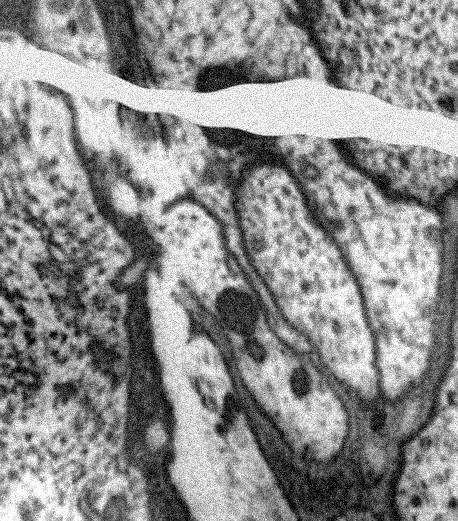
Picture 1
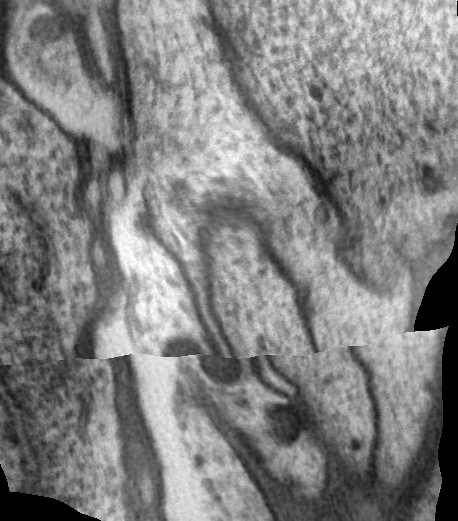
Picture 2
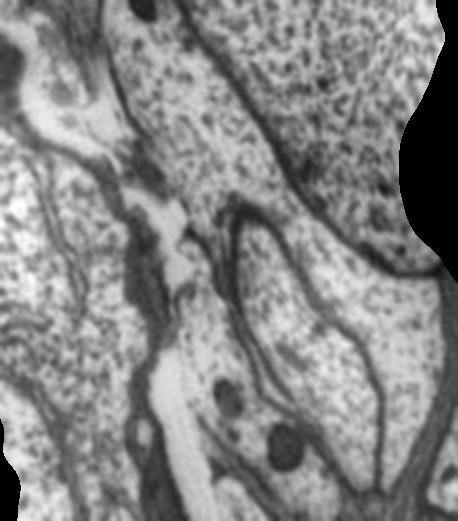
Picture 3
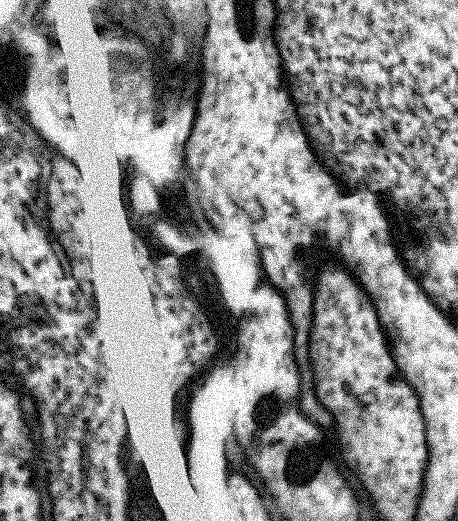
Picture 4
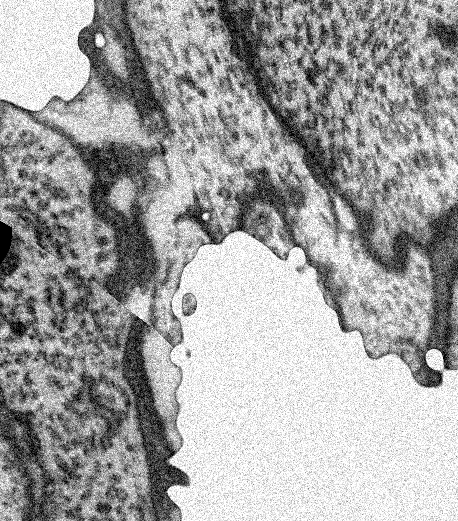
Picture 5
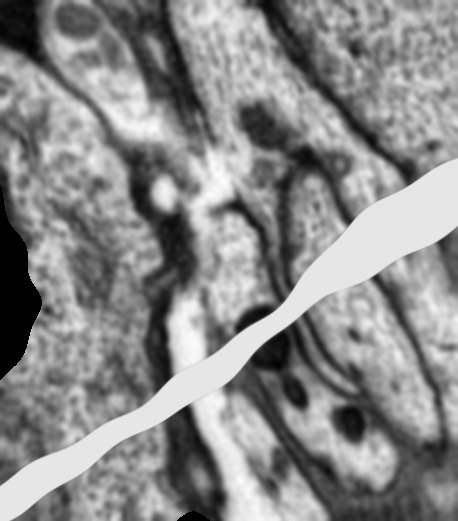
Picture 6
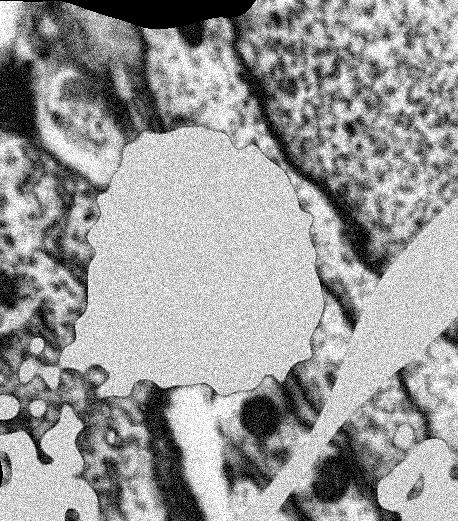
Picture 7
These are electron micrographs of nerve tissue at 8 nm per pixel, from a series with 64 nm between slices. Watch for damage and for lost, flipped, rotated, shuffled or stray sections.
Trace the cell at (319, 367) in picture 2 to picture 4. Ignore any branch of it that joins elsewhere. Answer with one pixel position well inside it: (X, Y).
(379, 418)

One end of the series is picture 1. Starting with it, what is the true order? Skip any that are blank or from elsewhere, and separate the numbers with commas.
1, 6, 5, 2, 7, 4, 3

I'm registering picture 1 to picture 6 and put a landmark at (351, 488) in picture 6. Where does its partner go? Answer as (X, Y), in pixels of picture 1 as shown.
(298, 454)

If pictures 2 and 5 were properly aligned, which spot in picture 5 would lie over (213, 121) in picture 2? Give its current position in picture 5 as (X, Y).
(236, 112)

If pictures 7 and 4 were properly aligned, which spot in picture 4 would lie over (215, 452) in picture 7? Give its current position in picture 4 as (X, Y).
(218, 432)

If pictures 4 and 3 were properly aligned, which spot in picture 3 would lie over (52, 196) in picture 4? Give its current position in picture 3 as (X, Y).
(49, 205)

